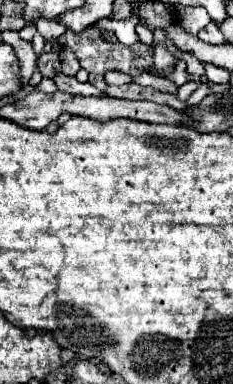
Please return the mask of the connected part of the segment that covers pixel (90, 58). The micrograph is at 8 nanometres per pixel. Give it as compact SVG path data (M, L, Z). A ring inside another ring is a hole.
M92 24L92 26L88 26L86 30L82 30L82 32L78 32L78 34L66 30L66 32L58 38L60 48L62 48L62 50L68 48L68 50L74 52L74 56L76 56L78 62L80 62L80 66L90 72L88 82L94 84L100 92L104 92L104 90L108 88L108 82L104 80L104 74L106 74L108 70L118 70L118 72L124 72L124 74L128 74L128 76L132 76L132 78L140 76L142 72L150 72L150 68L152 68L152 56L154 56L154 54L152 54L152 48L150 48L148 44L144 44L144 42L138 40L138 42L132 44L132 46L124 46L124 44L120 44L120 42L104 40L102 34L104 34L104 30L98 28L96 24ZM136 56L140 56L138 62L134 62Z

